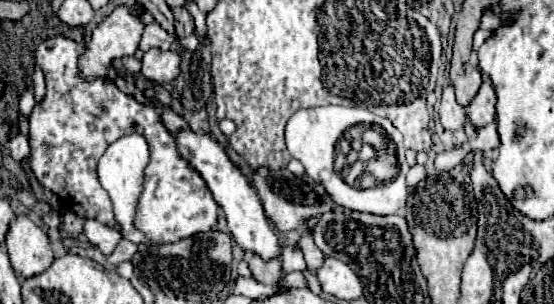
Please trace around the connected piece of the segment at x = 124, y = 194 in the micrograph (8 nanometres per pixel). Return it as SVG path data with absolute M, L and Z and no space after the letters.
M129 134L119 138L115 144L107 148L107 152L99 160L99 182L109 194L113 205L115 219L119 224L119 232L125 240L131 240L135 244L151 244L145 234L141 234L133 225L131 217L135 217L137 196L141 194L141 182L143 182L143 170L147 166L147 142L141 134Z

